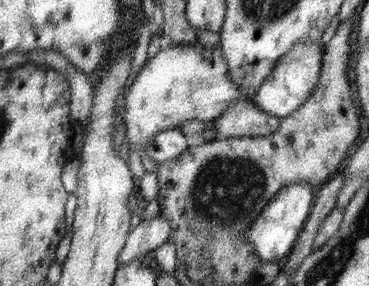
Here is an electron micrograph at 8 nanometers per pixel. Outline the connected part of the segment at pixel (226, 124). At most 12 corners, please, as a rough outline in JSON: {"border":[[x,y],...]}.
{"border":[[253,101],[230,104],[217,138],[263,136],[281,121]]}

